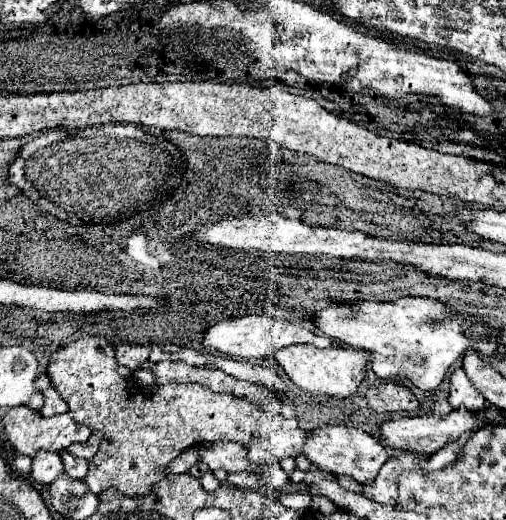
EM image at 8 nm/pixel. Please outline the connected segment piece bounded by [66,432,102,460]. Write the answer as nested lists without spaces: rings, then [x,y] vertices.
[[[92,432],[92,436],[90,436],[90,440],[88,440],[88,442],[72,444],[72,446],[70,446],[70,448],[66,448],[66,450],[68,450],[70,454],[74,454],[74,456],[80,456],[80,458],[90,460],[90,458],[98,452],[100,440],[102,440],[102,432]]]

